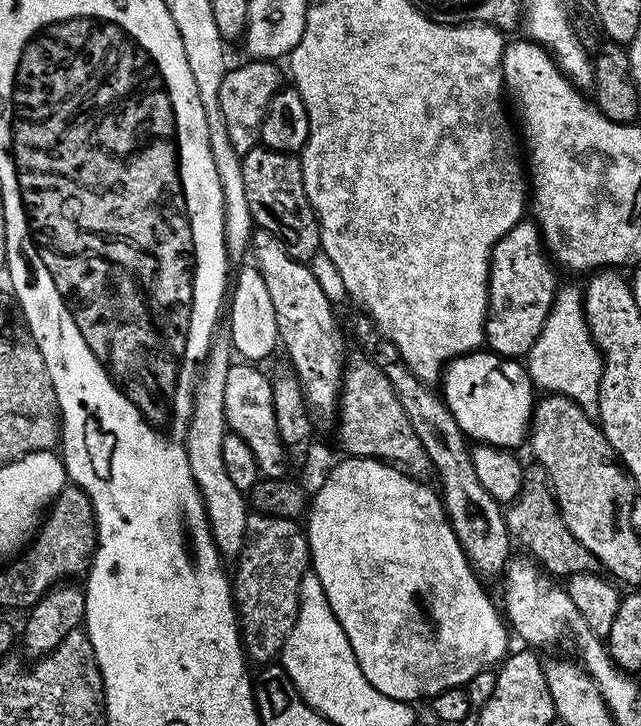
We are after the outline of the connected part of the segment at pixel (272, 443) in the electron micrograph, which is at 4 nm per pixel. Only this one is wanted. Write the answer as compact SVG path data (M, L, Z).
M233 362L228 366L226 374L226 394L224 409L228 419L228 428L238 433L246 441L246 446L254 453L260 467L261 477L278 480L285 475L290 465L288 449L278 434L278 422L274 418L274 394L272 382L267 375L259 372L252 362Z

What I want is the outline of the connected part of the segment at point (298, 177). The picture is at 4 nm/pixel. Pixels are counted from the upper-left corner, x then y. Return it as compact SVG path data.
M257 146L241 155L240 165L242 183L246 186L246 202L250 202L255 227L270 230L270 234L286 246L290 258L310 262L321 251L320 224L306 198L299 155Z

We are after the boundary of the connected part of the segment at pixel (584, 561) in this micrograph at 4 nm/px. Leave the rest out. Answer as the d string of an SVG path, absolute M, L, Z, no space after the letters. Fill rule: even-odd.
M535 462L529 463L524 469L522 478L522 490L518 498L507 505L504 520L508 523L509 533L528 550L527 555L549 577L567 578L579 572L595 572L598 561L574 534L566 526L566 522L560 513L560 507L556 505L556 496L552 492L552 485L548 482L546 470Z

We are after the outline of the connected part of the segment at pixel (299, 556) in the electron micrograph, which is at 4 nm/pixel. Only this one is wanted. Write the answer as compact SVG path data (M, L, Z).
M253 511L246 522L244 548L235 564L236 576L234 572L234 579L231 581L232 598L236 605L240 640L244 644L247 659L252 662L255 660L264 660L260 662L275 661L284 648L290 630L294 630L294 622L298 618L302 578L310 568L308 533L295 520L287 520L281 516L267 516L261 512Z

